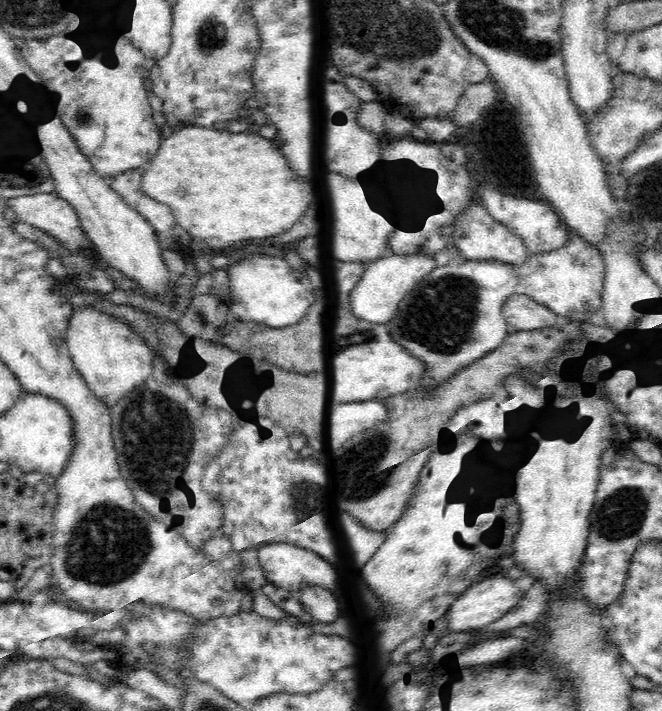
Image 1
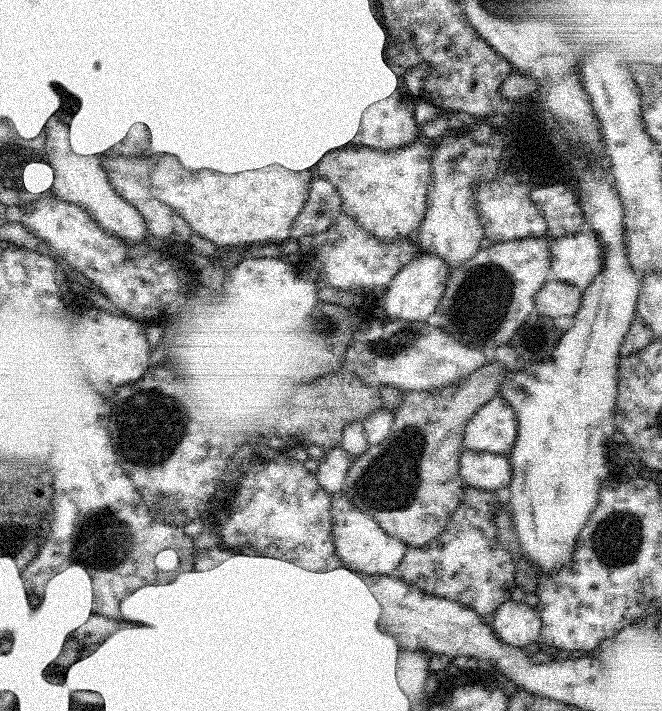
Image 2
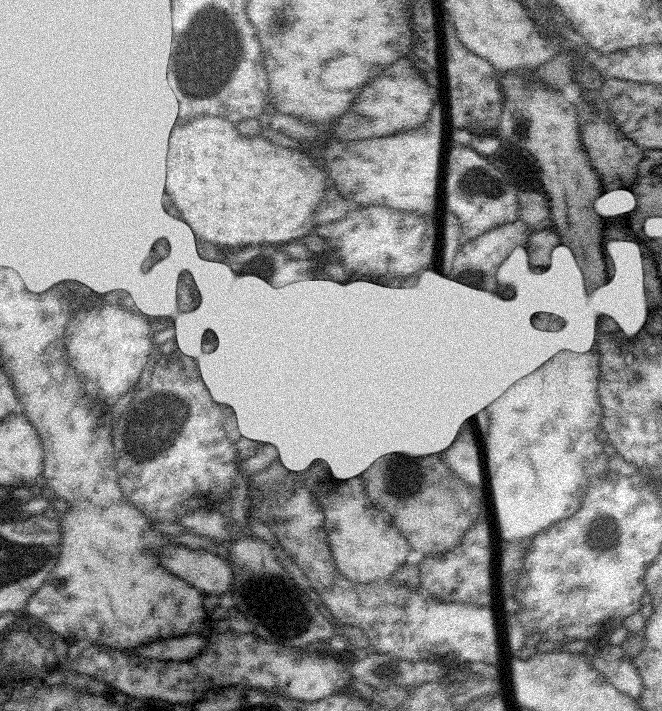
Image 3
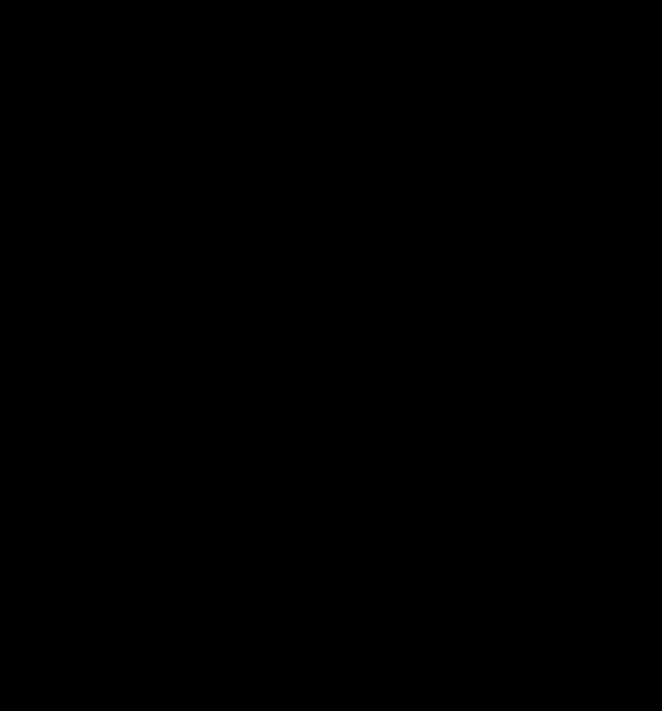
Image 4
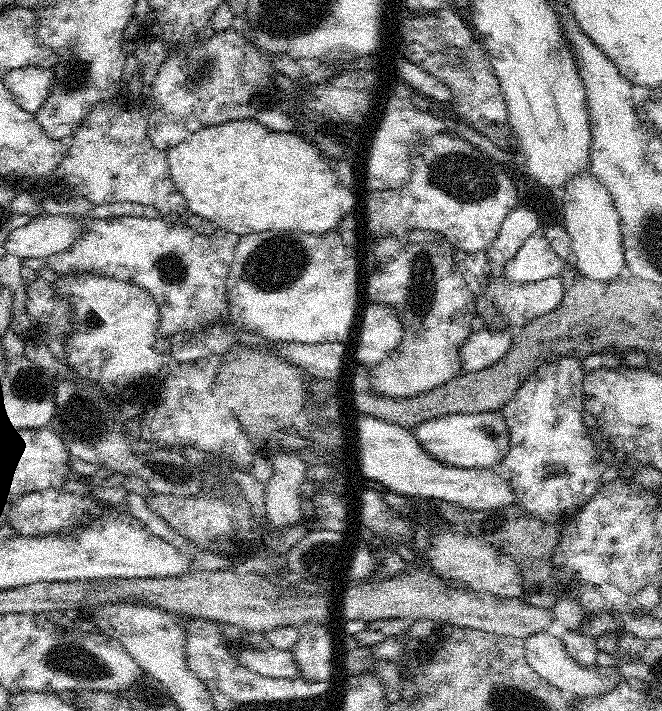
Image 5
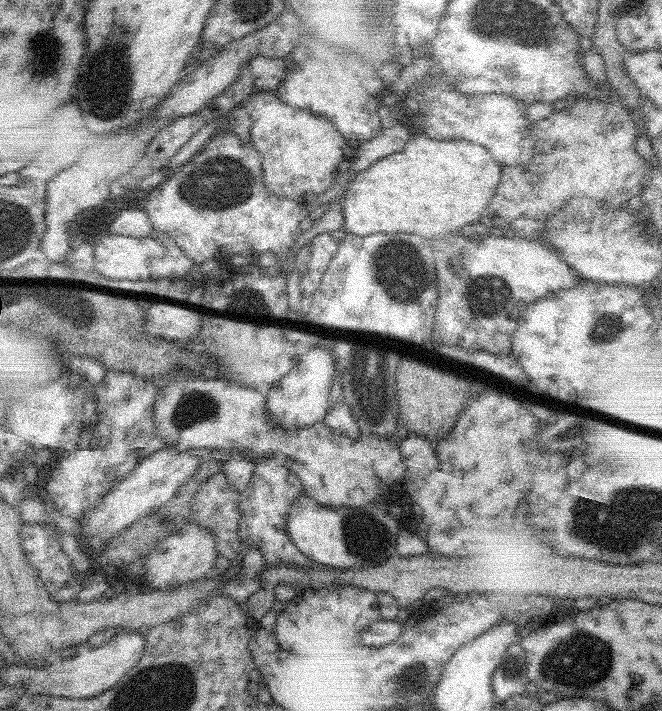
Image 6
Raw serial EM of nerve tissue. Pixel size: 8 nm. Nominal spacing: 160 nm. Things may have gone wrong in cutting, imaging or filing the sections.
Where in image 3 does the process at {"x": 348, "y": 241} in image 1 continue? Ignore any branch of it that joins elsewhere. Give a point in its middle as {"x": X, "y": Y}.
{"x": 409, "y": 171}

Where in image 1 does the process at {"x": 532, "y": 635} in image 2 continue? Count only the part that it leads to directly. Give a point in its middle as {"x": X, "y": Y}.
{"x": 482, "y": 604}

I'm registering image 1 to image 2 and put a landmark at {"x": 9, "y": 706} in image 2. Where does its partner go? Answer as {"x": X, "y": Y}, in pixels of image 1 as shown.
{"x": 32, "y": 700}

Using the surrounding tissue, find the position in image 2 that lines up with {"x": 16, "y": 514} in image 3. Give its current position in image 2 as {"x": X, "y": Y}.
{"x": 18, "y": 493}

